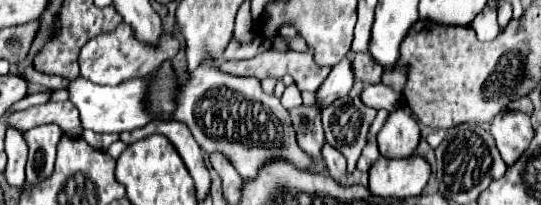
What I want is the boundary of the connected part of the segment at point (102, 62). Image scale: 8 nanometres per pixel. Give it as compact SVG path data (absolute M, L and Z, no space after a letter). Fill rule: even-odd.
M120 25L112 33L98 35L90 39L82 51L80 51L80 75L92 83L98 85L120 85L122 81L140 79L150 75L162 61L172 59L180 49L180 43L172 37L162 37L162 45L158 49L150 49L148 45L142 45L140 41L134 41L134 35L126 25Z

